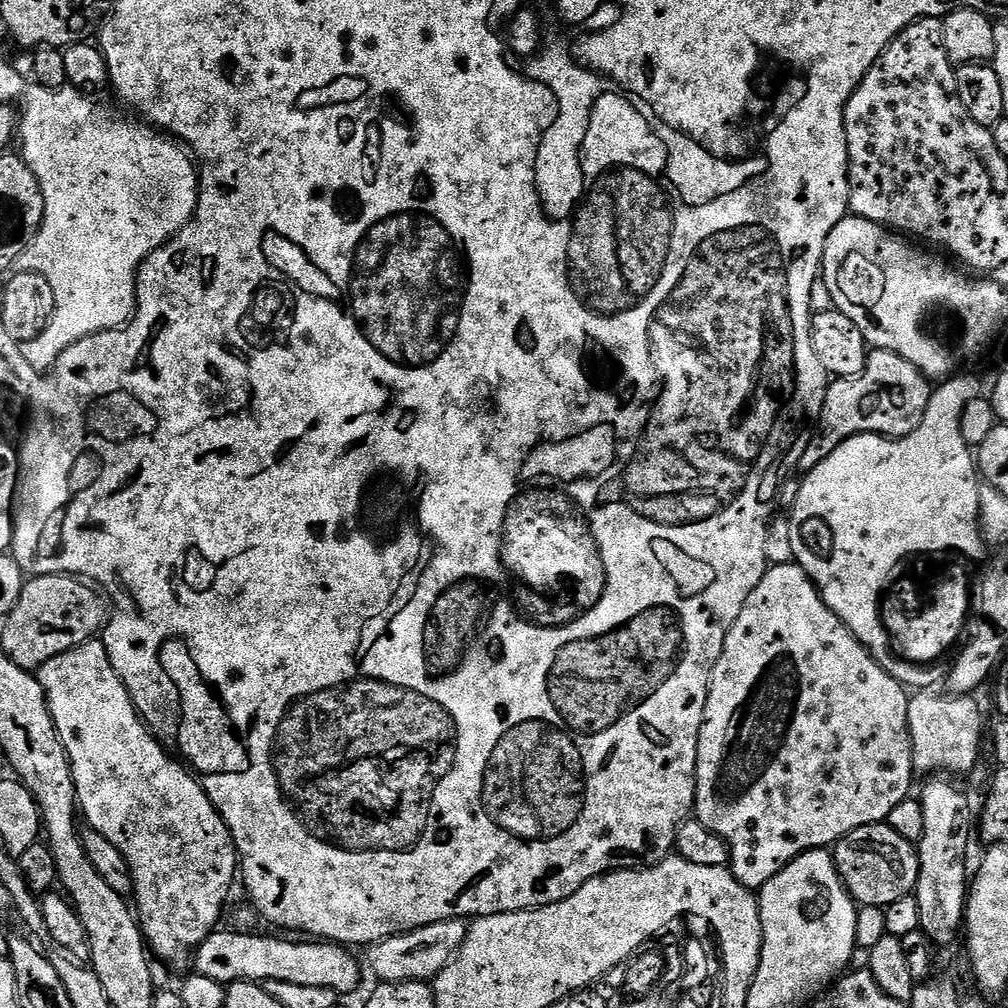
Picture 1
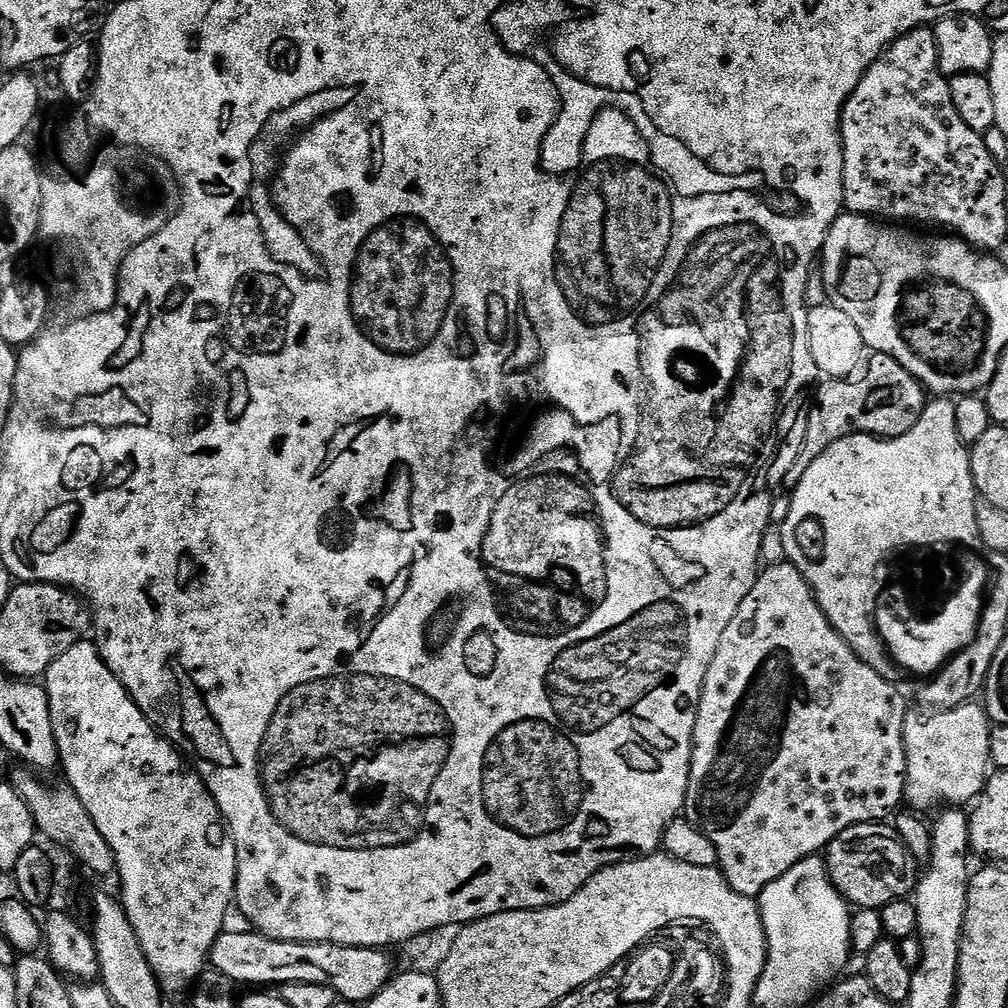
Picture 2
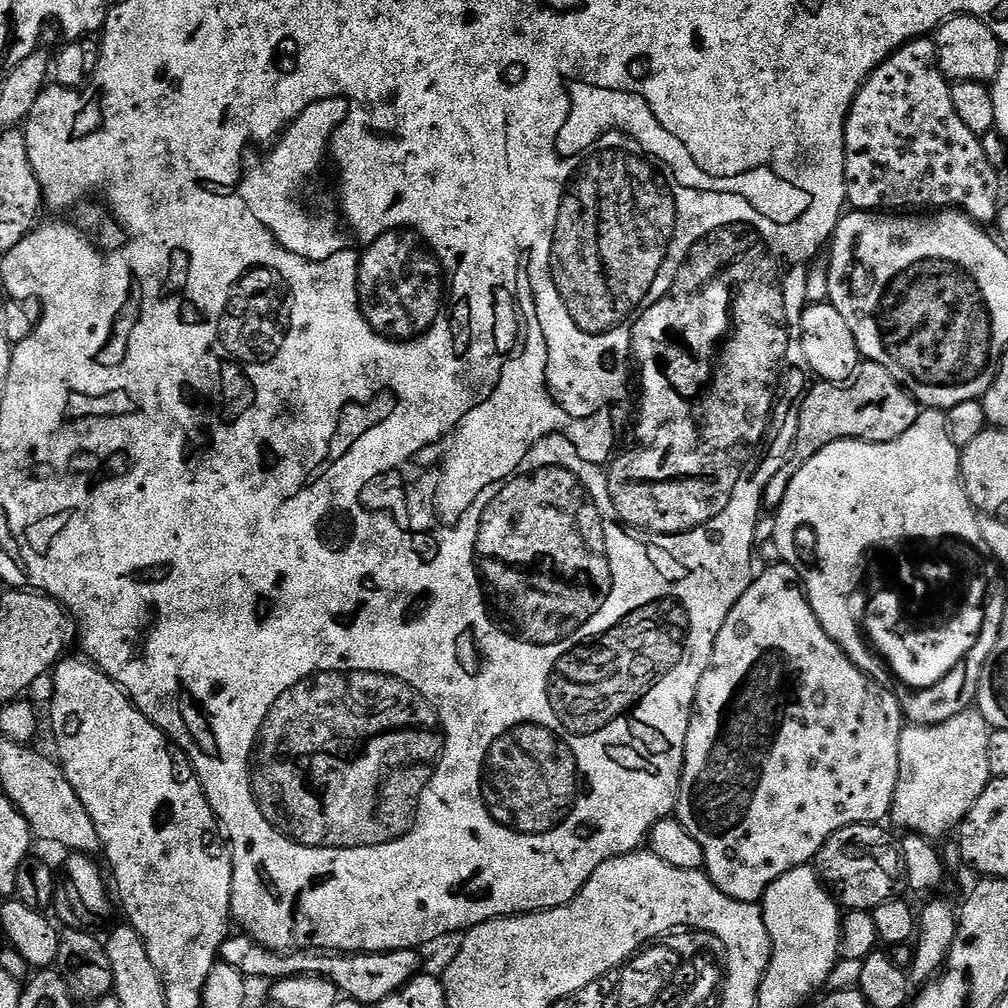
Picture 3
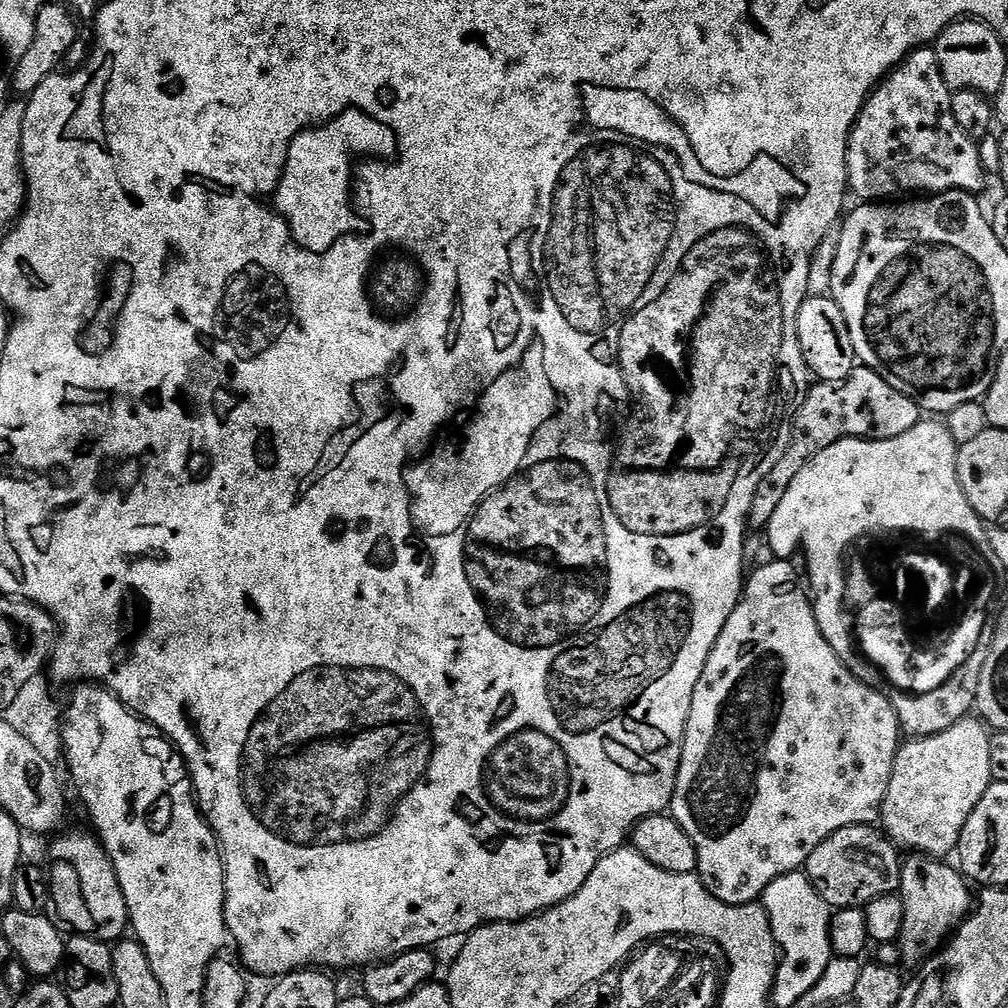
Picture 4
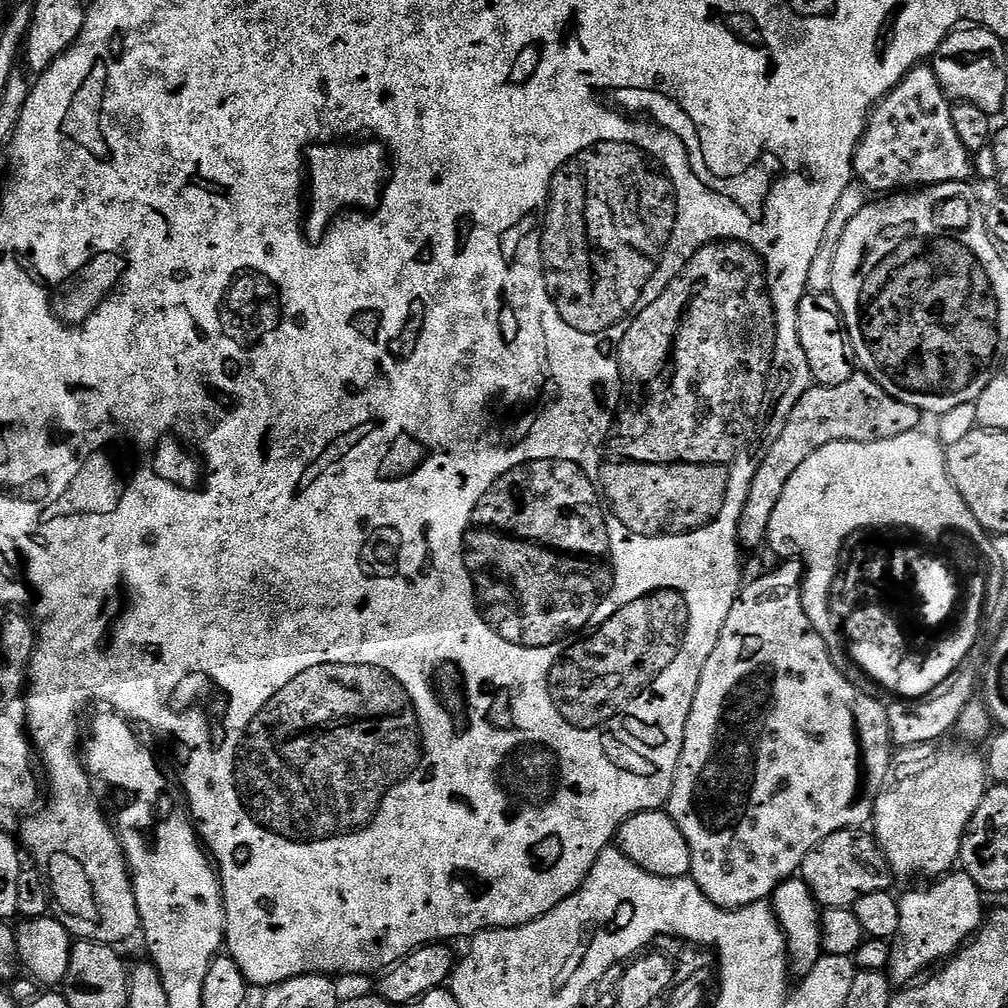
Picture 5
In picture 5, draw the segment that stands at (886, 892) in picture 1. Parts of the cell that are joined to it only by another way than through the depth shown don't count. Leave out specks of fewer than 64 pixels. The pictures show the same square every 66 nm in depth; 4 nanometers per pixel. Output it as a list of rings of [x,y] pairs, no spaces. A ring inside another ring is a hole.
[[[854,828],[838,830],[830,834],[830,838],[822,838],[822,842],[806,854],[799,875],[821,909],[852,908],[858,898],[887,892],[894,883],[892,867],[886,862],[886,854],[882,854],[875,836],[871,831]]]

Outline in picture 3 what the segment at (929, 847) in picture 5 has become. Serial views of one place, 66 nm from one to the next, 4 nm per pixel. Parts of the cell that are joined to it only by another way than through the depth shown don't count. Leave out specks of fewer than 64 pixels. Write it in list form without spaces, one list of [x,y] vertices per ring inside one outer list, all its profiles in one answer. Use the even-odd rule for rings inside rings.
[[[969,710],[958,714],[958,718],[950,718],[950,722],[941,724],[917,724],[905,727],[900,733],[898,742],[898,786],[894,792],[894,802],[890,813],[891,823],[905,828],[903,831],[917,836],[937,838],[944,836],[948,831],[959,829],[966,814],[978,802],[982,790],[986,790],[990,774],[990,761],[986,759],[986,742],[990,725],[978,710]]]

